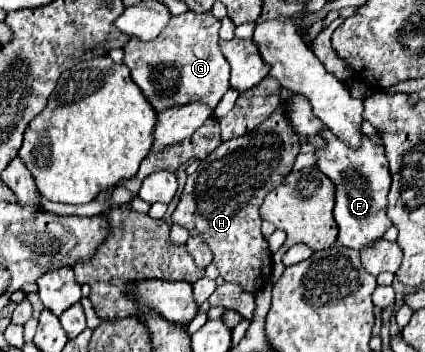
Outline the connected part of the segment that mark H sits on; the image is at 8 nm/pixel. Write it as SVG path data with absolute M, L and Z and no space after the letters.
M280 107L260 127L222 143L202 159L196 173L188 177L180 203L172 213L174 223L206 239L214 253L214 265L220 269L224 281L238 283L250 293L262 289L272 271L270 249L260 231L260 205L292 171L298 153L300 137L286 119L286 109Z

